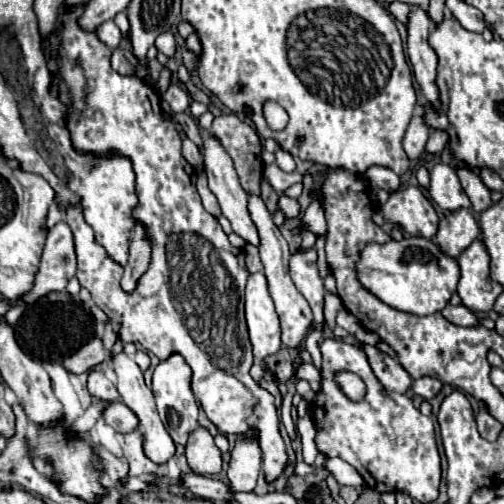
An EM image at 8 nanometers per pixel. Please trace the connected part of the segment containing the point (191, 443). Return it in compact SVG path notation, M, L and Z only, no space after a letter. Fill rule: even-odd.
M198 427L190 433L188 443L186 443L186 457L194 473L220 473L222 469L222 457L220 449L214 443L214 437L206 427Z

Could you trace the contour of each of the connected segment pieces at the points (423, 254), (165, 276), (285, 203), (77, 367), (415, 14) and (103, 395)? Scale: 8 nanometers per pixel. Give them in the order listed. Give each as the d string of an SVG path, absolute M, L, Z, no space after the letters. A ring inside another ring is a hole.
M408 237L402 241L390 241L386 245L366 245L356 265L360 283L372 291L386 305L414 313L414 315L432 315L444 305L456 291L460 279L458 261L446 255L438 243L426 237Z
M82 7L78 9L72 9L70 13L64 13L60 11L60 19L58 23L62 23L60 31L62 31L62 51L60 51L60 87L58 87L58 99L66 105L66 129L70 131L70 139L72 139L72 147L82 153L82 155L94 155L94 157L112 157L112 155L120 155L120 157L128 157L132 161L132 169L136 173L136 195L138 195L138 205L134 207L132 211L132 217L136 223L140 223L146 231L146 237L150 239L152 243L152 257L150 257L150 265L148 269L140 275L138 283L136 283L136 289L132 293L126 293L122 287L120 287L120 279L122 279L122 273L124 273L124 267L120 263L116 263L108 253L106 249L96 241L96 235L94 235L94 229L84 221L84 215L82 215L82 207L78 203L74 205L68 205L66 207L66 221L68 225L72 227L72 233L74 233L74 241L76 241L76 255L78 255L78 271L76 271L76 277L80 281L82 287L86 287L90 293L92 293L92 299L94 303L108 315L108 319L116 325L116 323L122 323L120 327L120 337L124 343L132 341L132 343L140 343L138 347L144 349L144 351L152 351L158 359L164 359L168 357L168 353L182 353L184 359L188 361L188 365L192 367L192 391L196 395L196 399L200 401L202 409L206 411L208 419L218 427L220 433L244 433L244 429L256 425L260 429L260 447L262 447L262 469L266 473L266 479L268 481L274 481L282 469L286 467L286 461L288 461L288 455L286 455L286 447L284 447L284 441L282 441L282 435L278 431L278 413L276 413L276 405L274 405L274 397L264 391L252 377L250 377L250 367L252 367L252 345L250 345L250 339L248 339L248 331L246 331L246 319L244 319L244 285L246 285L246 279L248 279L248 269L244 265L244 253L236 247L230 245L226 233L222 231L220 223L216 221L216 217L212 217L204 207L202 207L202 201L200 201L200 195L194 187L194 173L190 171L192 165L182 157L180 153L180 137L174 129L174 123L172 119L162 111L160 107L160 97L158 93L146 85L142 79L138 77L122 77L118 75L112 67L110 67L110 55L112 55L112 49L106 47L94 33L84 33L78 25L76 25L76 17L80 17L82 13Z
M280 195L280 209L284 211L286 217L298 217L300 215L300 205L296 199L290 199L286 195Z
M94 337L88 345L84 345L84 349L74 353L64 365L72 373L86 373L86 371L94 369L98 363L102 363L104 357L106 357L106 349L102 347L102 341L98 337Z
M414 7L408 15L408 59L412 63L412 71L416 81L422 87L422 93L430 105L440 105L438 101L438 89L436 89L436 53L428 45L428 33L430 27L434 27L434 21L428 17L426 9Z
M96 369L88 373L88 391L92 397L102 401L116 401L120 397L116 385L102 371Z

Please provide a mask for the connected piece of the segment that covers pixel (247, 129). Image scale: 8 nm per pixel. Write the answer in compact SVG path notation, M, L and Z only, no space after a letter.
M230 113L214 117L208 133L216 137L224 147L224 151L232 157L236 173L246 193L260 195L264 163L262 163L262 141L256 129L244 123L238 115Z

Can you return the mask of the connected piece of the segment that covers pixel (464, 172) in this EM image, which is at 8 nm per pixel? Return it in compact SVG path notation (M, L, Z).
M458 169L458 177L460 177L460 183L462 183L466 195L472 201L472 209L474 209L476 215L482 213L484 209L488 209L492 205L488 187L480 181L480 177L474 171L470 171L470 169Z

